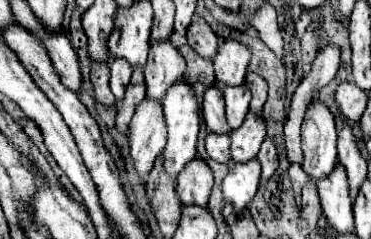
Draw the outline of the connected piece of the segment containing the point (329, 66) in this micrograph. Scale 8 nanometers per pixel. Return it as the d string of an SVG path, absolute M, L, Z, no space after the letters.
M325 47L317 53L311 71L301 79L299 87L293 93L289 115L285 121L285 147L289 161L301 163L301 123L307 113L307 105L315 99L317 91L329 85L341 65L341 51L337 47Z

